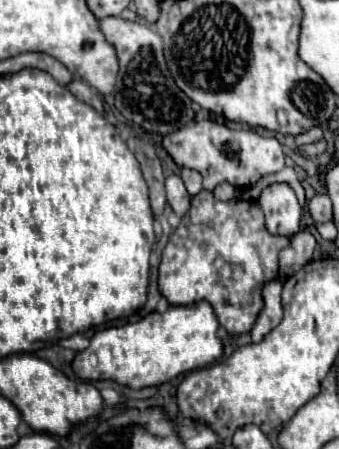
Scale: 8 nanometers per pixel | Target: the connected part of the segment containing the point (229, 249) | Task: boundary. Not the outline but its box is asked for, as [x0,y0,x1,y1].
[158,191,290,333]

